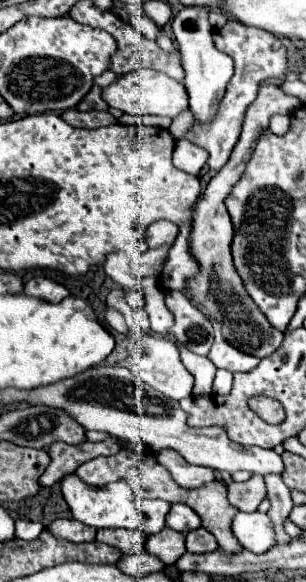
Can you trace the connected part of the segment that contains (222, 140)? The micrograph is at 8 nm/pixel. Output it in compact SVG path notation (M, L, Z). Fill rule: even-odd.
M230 20L226 26L214 30L214 42L216 42L218 50L222 50L224 54L228 54L234 60L234 76L226 86L226 94L220 100L218 112L212 118L212 122L208 122L208 124L194 122L192 128L182 138L206 148L210 154L208 166L220 170L226 164L226 160L230 158L234 144L238 142L246 108L248 108L248 104L254 102L260 82L266 82L266 80L282 82L290 70L288 70L286 50L282 46L282 42L274 34L264 32L260 28L248 28L236 20Z

